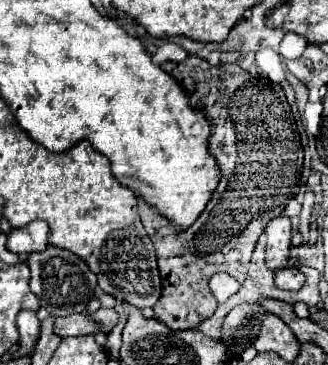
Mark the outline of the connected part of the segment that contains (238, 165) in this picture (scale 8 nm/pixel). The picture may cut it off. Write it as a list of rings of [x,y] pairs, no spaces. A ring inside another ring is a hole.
[[[189,55],[181,63],[163,63],[163,71],[167,71],[179,85],[185,89],[189,95],[189,103],[195,111],[203,113],[205,119],[211,125],[211,135],[209,135],[209,147],[211,155],[215,155],[215,161],[219,163],[221,179],[217,189],[213,191],[207,207],[203,213],[197,217],[197,221],[187,227],[187,229],[177,229],[173,223],[159,215],[155,207],[145,203],[145,199],[139,201],[139,217],[141,223],[151,237],[155,251],[157,251],[157,265],[159,265],[159,275],[163,281],[161,297],[157,305],[153,307],[155,319],[165,323],[171,329],[195,329],[201,321],[209,319],[215,309],[217,309],[217,299],[213,297],[209,289],[209,279],[215,273],[227,273],[235,277],[239,283],[245,281],[247,269],[251,263],[251,255],[255,249],[255,243],[259,235],[263,233],[265,225],[269,219],[277,217],[283,213],[287,201],[299,193],[299,183],[301,183],[301,169],[303,169],[303,147],[299,141],[297,125],[291,113],[291,107],[287,105],[285,93],[279,85],[257,79],[239,65],[233,63],[221,63],[217,67],[209,65],[205,59]]]

